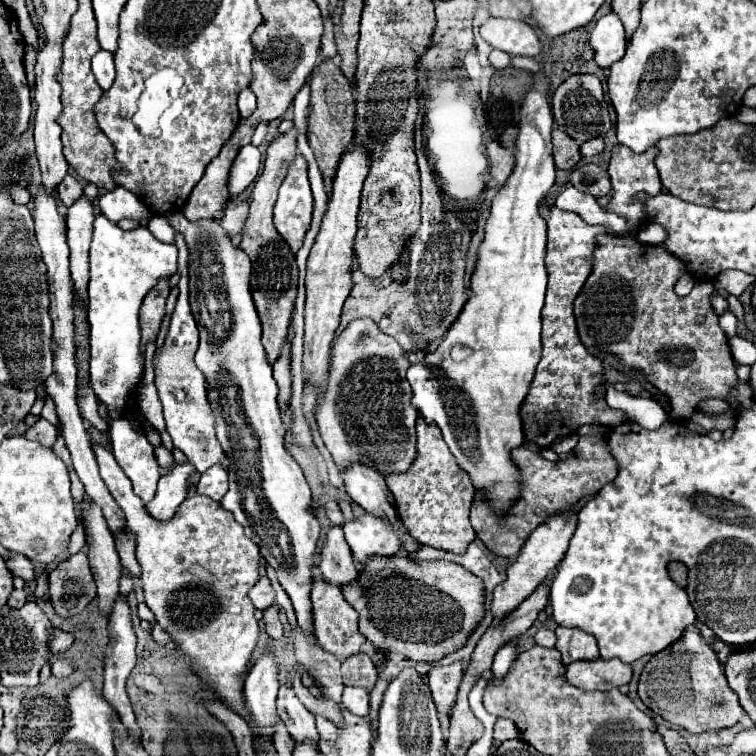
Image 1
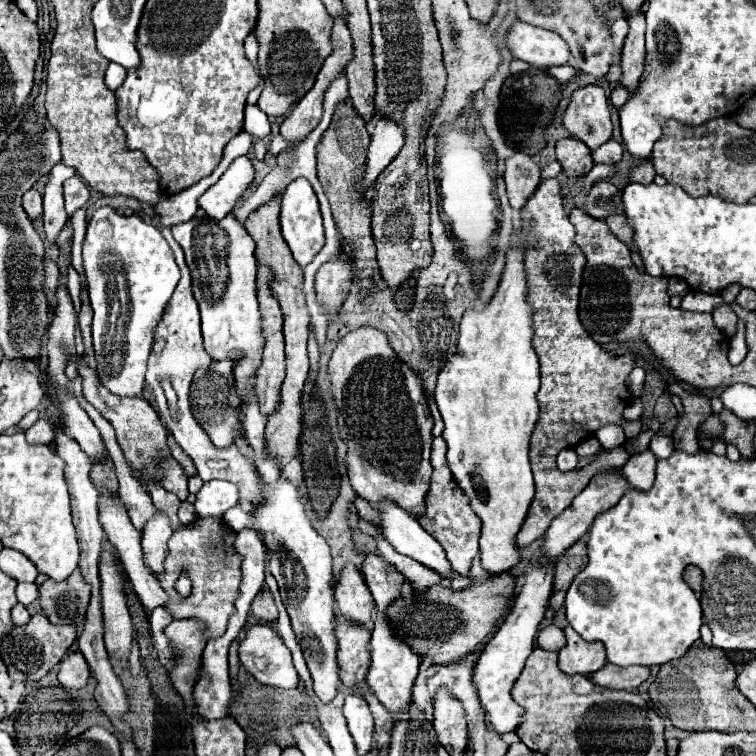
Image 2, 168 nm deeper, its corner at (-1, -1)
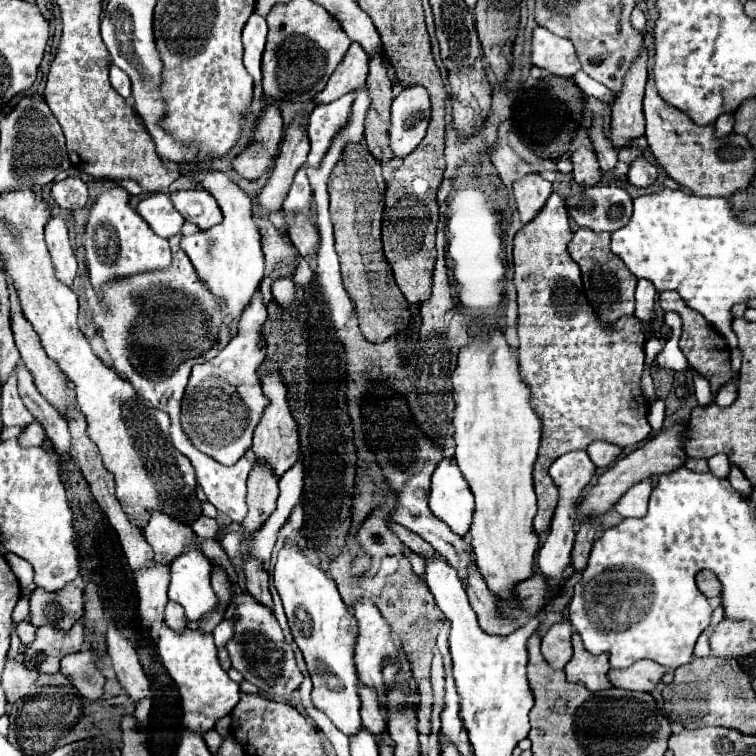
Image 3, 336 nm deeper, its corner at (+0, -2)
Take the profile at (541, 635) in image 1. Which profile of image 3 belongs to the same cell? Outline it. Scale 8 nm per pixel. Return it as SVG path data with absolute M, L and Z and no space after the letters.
M569 621L549 627L549 631L543 635L543 641L541 641L541 653L549 665L553 665L557 669L565 667L565 663L573 655Z

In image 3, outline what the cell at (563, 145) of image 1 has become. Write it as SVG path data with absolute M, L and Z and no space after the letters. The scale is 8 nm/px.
M577 149L571 155L573 163L573 179L579 185L597 185L601 179L601 169L597 165L597 157L591 149Z

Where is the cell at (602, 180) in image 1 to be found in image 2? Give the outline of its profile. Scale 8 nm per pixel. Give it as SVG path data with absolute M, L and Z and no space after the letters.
M596 182L586 196L586 214L596 220L604 220L614 214L624 214L622 192L612 182Z

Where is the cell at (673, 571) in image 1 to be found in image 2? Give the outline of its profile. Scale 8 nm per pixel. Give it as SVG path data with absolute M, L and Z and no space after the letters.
M688 566L686 572L684 572L684 580L688 582L688 586L694 592L700 592L702 590L702 570L698 566Z

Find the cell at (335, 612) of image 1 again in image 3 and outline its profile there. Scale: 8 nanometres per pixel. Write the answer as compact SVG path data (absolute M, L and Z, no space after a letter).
M357 681L357 689L359 689L359 699L361 699L361 719L363 719L363 727L369 729L369 733L373 733L375 739L379 739L381 733L383 733L383 729L385 729L385 709L377 701L375 689L367 687L361 681Z

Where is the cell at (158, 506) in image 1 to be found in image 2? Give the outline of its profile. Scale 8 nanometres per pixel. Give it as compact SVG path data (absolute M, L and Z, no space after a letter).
M156 512L152 520L148 520L142 536L142 550L144 550L144 560L150 572L154 576L162 572L164 568L164 558L166 558L166 544L172 536L172 528L168 524L168 516L164 512Z

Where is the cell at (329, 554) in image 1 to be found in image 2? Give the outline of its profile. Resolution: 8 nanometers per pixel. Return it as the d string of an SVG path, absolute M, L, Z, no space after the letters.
M346 564L342 570L342 578L334 588L338 614L352 624L364 626L372 630L372 612L374 612L374 598L366 588L362 574L356 570L354 564Z

